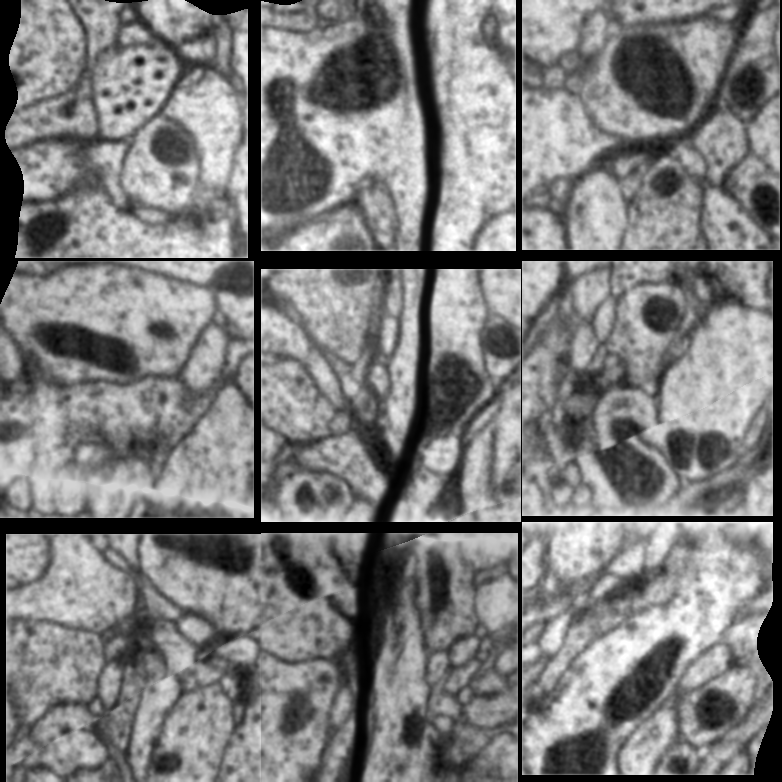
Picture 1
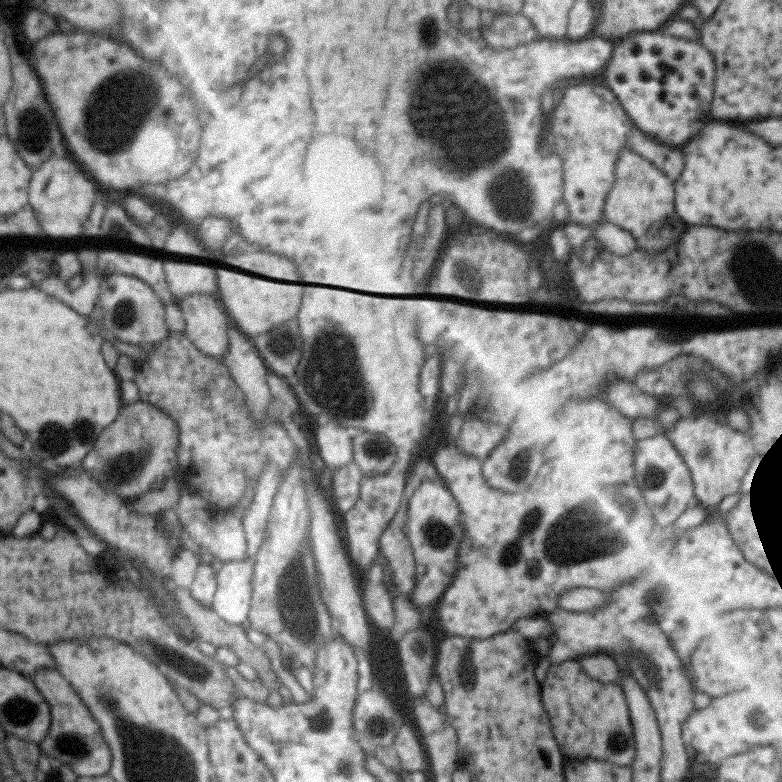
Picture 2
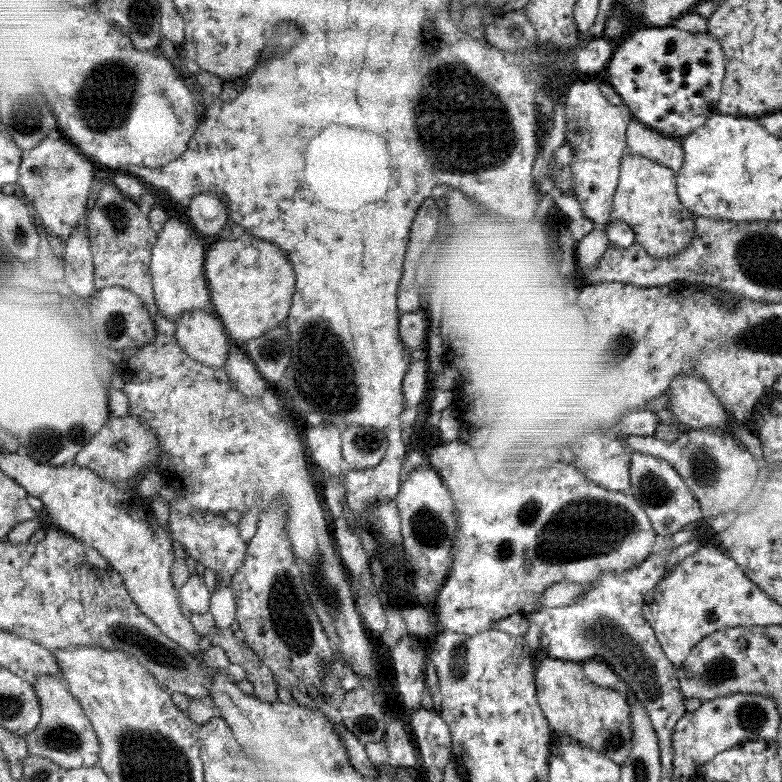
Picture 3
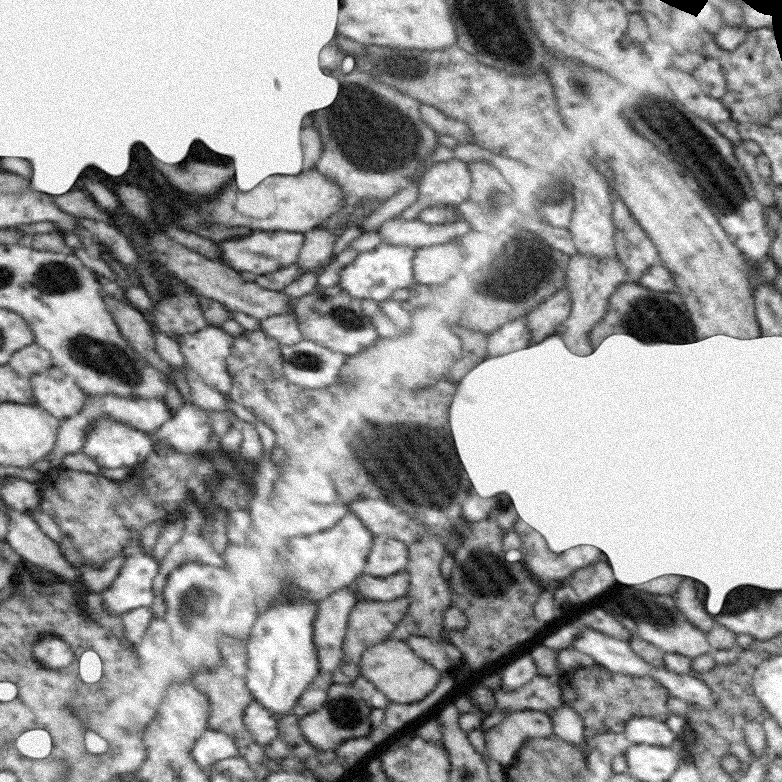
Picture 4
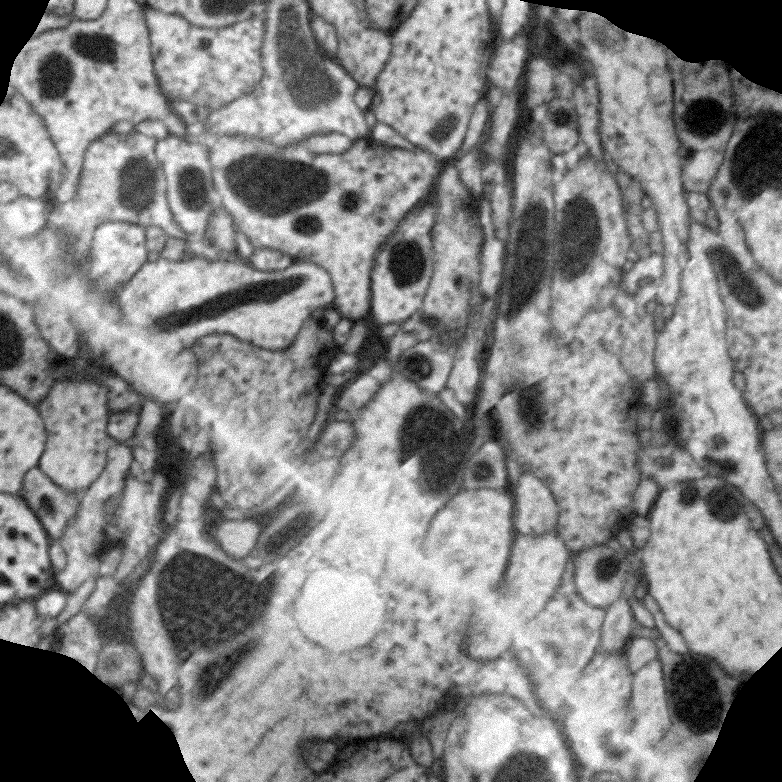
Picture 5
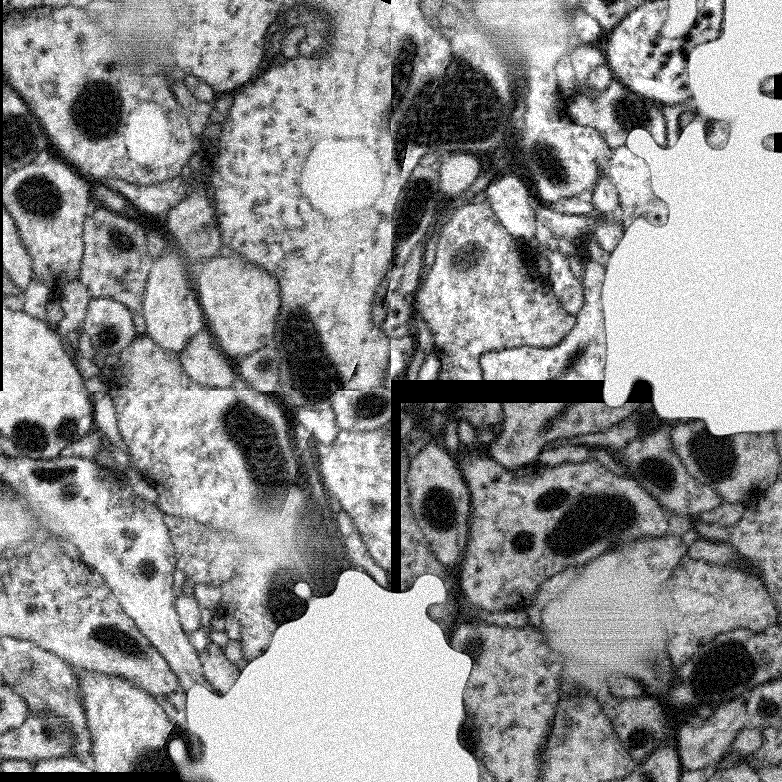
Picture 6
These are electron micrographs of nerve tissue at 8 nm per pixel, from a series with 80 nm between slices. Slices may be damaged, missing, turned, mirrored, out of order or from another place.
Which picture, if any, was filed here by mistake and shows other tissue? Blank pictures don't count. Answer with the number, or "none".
4

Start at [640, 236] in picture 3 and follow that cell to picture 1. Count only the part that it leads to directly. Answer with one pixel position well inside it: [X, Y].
[160, 167]

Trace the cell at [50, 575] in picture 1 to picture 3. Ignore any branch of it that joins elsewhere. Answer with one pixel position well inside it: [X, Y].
[708, 592]

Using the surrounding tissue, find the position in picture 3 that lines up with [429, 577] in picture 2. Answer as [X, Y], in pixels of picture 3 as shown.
[423, 577]

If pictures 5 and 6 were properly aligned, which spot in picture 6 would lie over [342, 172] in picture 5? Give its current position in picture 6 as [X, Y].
[541, 568]

